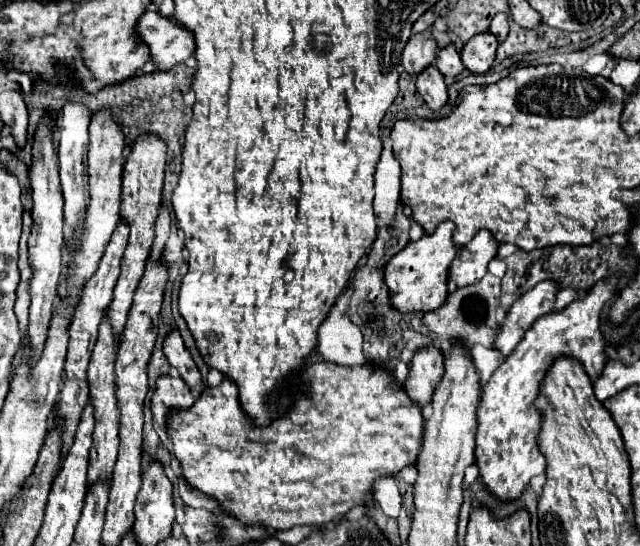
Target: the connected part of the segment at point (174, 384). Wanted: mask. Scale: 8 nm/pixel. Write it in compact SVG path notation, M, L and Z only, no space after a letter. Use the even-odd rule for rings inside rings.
M160 375L156 381L156 391L152 395L152 413L154 421L166 429L166 419L170 409L190 407L194 403L190 387L178 375Z

